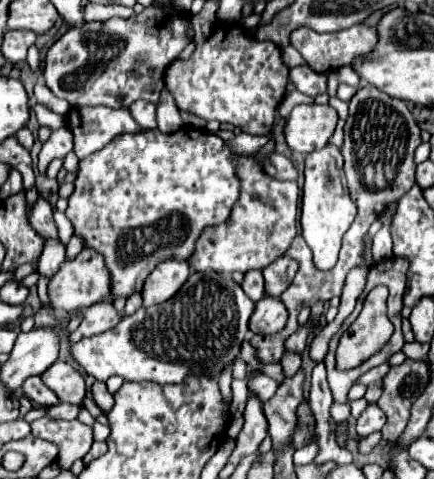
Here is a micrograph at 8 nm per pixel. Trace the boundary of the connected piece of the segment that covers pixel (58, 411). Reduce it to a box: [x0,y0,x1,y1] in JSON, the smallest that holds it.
[48,403,82,419]

